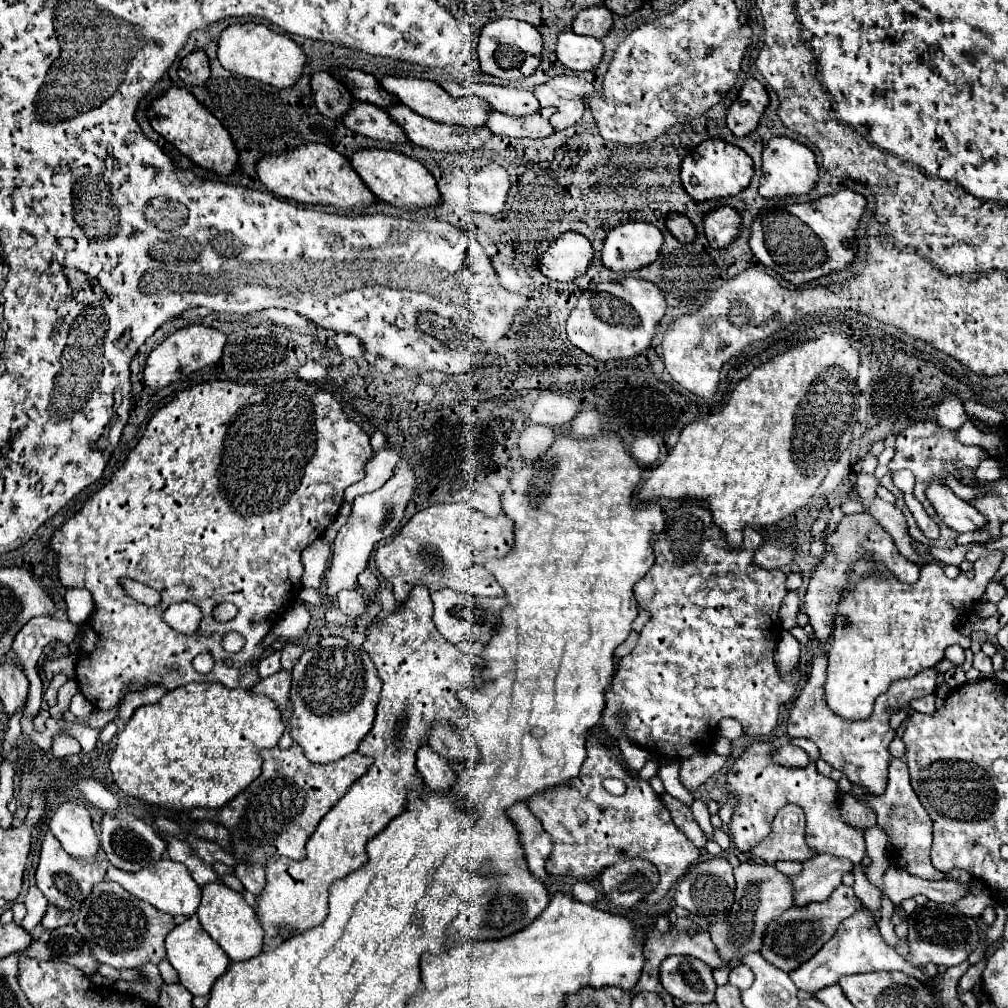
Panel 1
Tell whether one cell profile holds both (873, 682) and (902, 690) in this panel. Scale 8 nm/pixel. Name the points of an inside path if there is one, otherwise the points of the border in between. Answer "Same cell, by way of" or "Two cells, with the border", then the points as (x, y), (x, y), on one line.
Two cells, with the border (860, 720), (868, 719), (873, 714), (876, 700), (883, 693), (886, 693), (893, 683), (901, 679), (914, 677), (925, 669), (933, 668)

